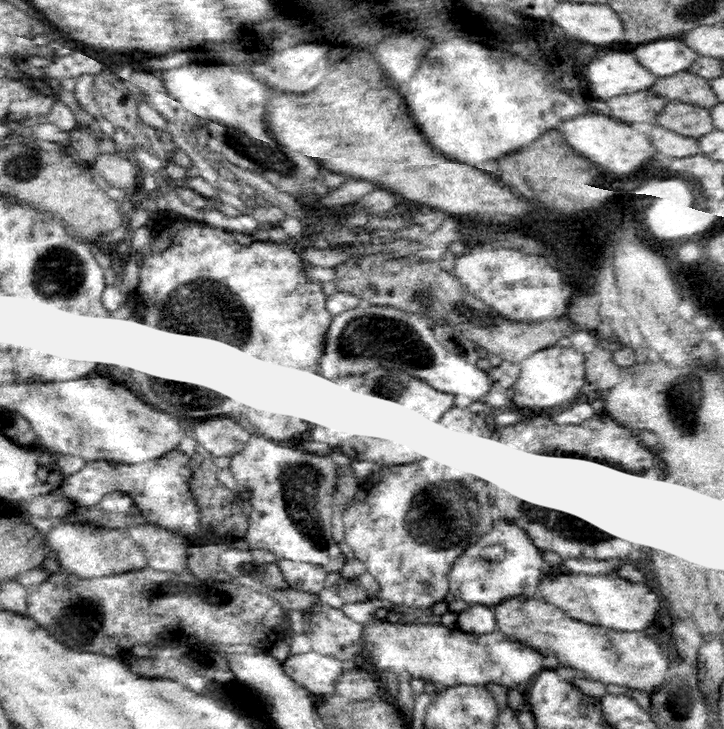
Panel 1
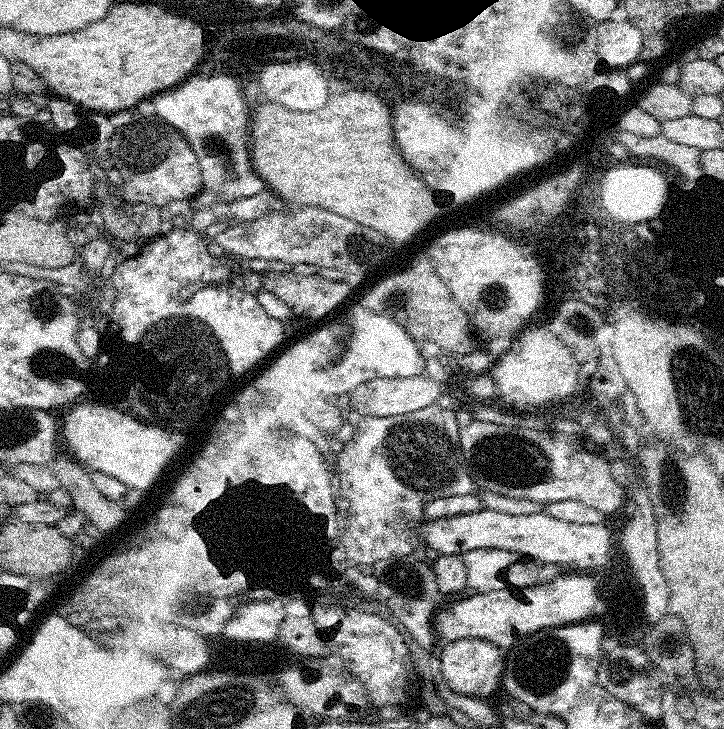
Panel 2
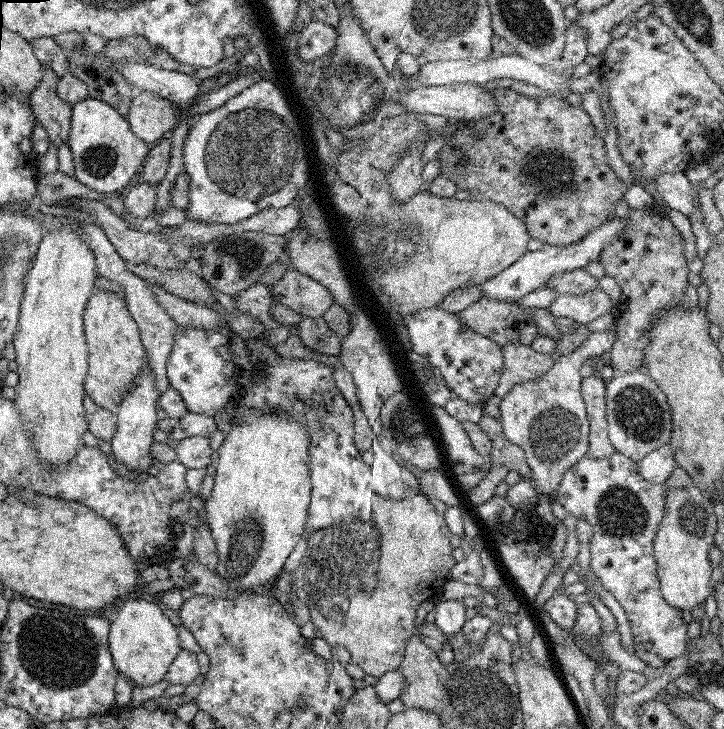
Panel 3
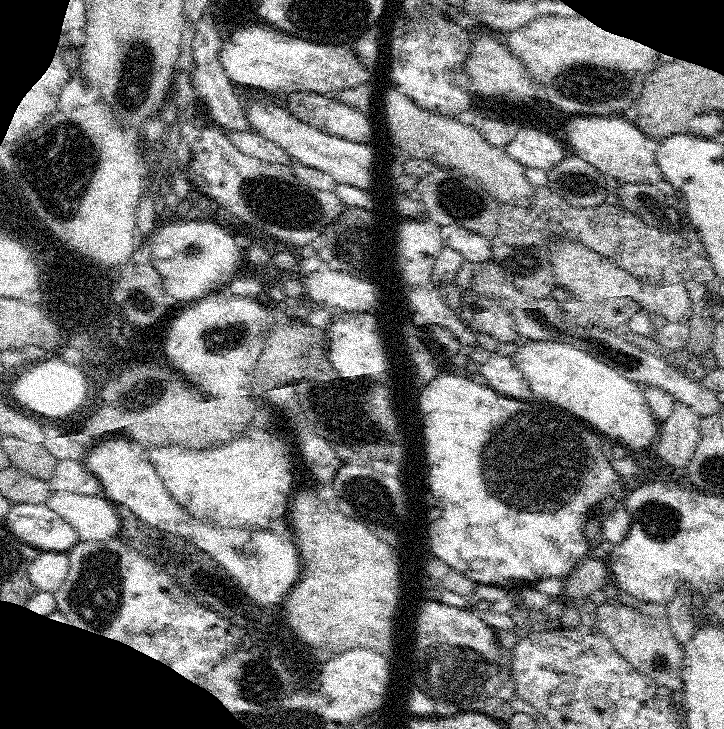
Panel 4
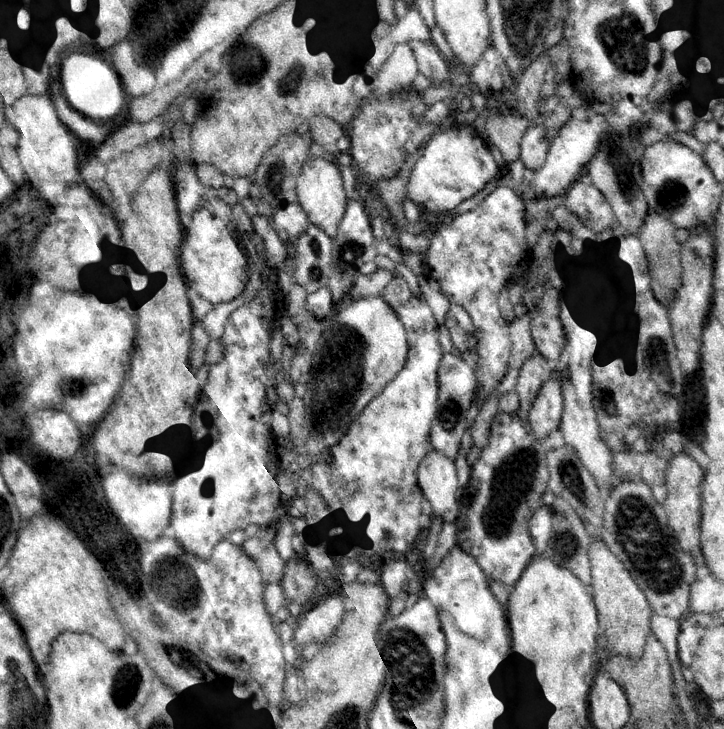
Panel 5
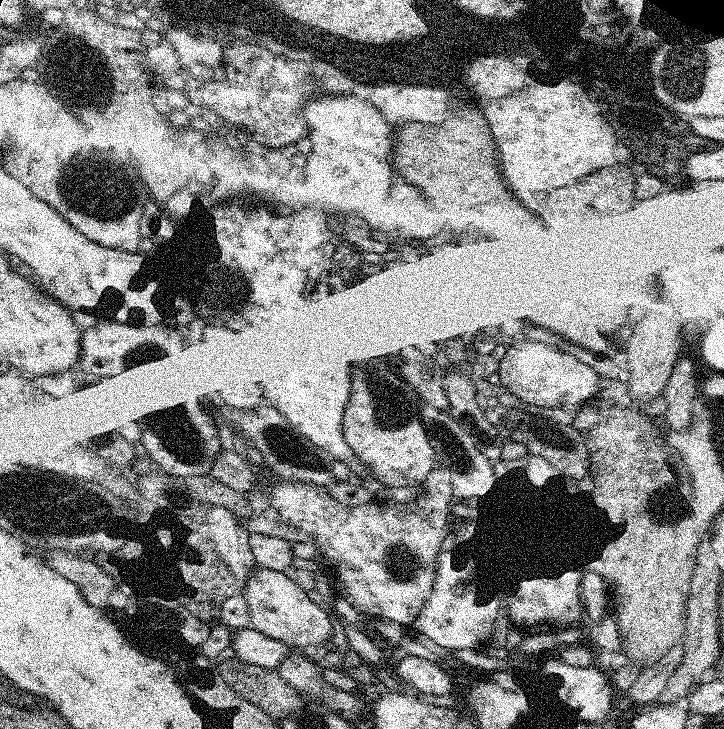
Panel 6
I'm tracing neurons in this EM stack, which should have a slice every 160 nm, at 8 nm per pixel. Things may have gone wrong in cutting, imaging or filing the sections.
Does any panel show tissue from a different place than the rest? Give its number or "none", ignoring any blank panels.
3

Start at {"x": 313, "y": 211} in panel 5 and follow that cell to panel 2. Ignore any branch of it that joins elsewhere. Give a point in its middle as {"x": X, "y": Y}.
{"x": 541, "y": 368}

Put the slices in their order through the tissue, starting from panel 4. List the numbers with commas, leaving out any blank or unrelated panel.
4, 2, 1, 6, 5

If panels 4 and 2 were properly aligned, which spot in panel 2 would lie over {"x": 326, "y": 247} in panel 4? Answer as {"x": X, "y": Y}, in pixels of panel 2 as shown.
{"x": 442, "y": 433}

